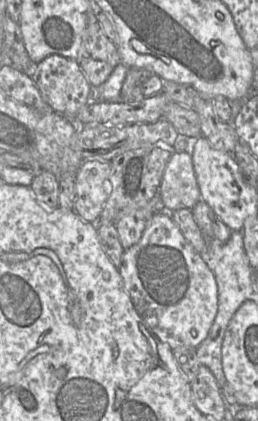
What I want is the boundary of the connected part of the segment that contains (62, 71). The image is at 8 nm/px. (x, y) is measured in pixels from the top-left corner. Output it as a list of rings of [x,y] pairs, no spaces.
[[[58,54],[49,55],[37,64],[32,80],[44,102],[55,112],[69,119],[74,119],[79,111],[92,100],[92,86],[76,59],[69,59]]]

